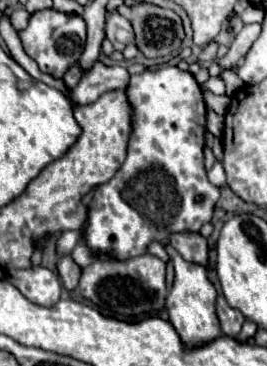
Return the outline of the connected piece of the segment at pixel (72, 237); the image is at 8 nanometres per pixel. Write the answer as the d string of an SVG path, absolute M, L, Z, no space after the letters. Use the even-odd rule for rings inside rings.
M65 231L57 241L57 253L59 255L69 255L73 251L73 247L77 245L77 239L79 239L77 231Z

